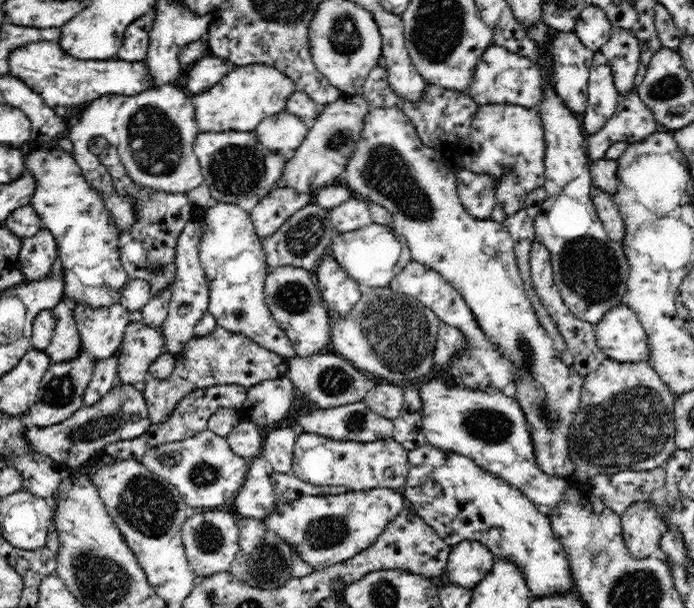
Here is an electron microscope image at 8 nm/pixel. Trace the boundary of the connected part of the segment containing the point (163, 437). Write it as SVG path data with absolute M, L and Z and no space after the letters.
M236 384L216 385L208 388L201 388L192 391L185 396L164 422L152 423L143 435L128 440L120 440L114 447L107 447L105 451L119 460L136 460L141 462L142 457L148 450L155 446L160 446L169 442L186 440L195 433L202 432L207 428L208 419L215 410L220 407L228 407L240 411L247 395L247 387Z

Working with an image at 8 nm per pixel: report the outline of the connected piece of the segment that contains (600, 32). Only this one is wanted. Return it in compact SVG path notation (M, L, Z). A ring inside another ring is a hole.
M588 3L580 13L573 31L578 35L580 42L590 47L592 51L598 52L599 46L609 39L611 28L611 22L604 15L604 11Z

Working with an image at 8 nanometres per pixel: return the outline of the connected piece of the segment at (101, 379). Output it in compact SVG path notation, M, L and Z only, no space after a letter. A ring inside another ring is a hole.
M115 359L95 360L94 370L83 396L85 406L92 406L98 402L117 383L117 361Z

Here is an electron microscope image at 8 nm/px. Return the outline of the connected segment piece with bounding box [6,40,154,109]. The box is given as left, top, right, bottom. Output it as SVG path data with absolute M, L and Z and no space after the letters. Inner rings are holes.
M58 40L30 42L10 52L6 59L12 75L24 81L34 92L37 92L47 106L78 106L88 104L103 94L120 94L134 96L152 86L152 75L145 61L128 62L114 58L107 61L78 60L68 56Z

